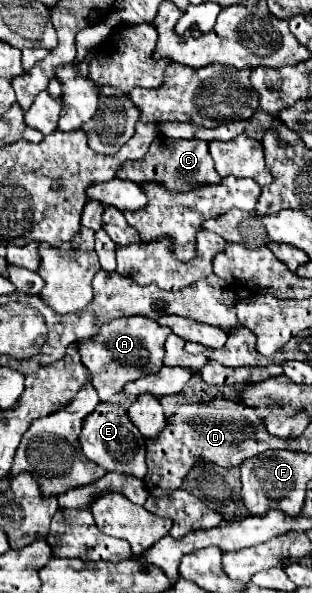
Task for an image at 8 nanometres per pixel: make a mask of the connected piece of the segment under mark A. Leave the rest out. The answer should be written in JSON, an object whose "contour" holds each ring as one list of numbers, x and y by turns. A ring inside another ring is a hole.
{"contour":[[129,317,117,319,101,327,101,333,89,341,81,341,81,361,91,373,91,383,99,393,99,399,105,403,115,393,123,389,125,383,135,381,139,377,157,373,163,365,165,355,165,339,173,331,165,325,159,325,155,319,149,317]]}

